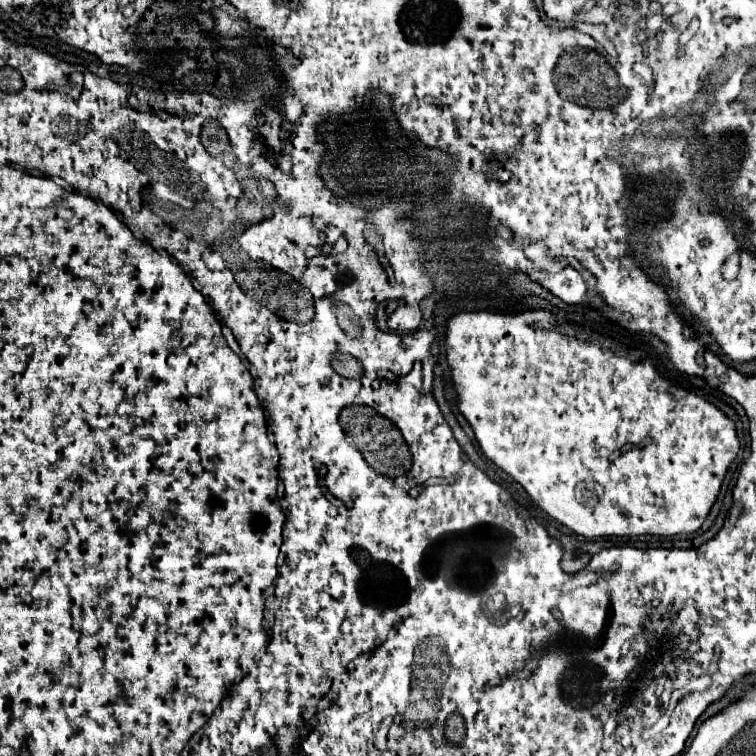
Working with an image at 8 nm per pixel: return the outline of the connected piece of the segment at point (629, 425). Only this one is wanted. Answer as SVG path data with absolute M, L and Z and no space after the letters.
M490 311L458 313L446 325L446 353L448 353L448 363L452 367L452 379L458 391L458 407L462 415L468 419L468 423L472 425L482 453L496 467L500 467L514 481L518 481L542 511L546 511L558 523L566 525L576 535L594 539L594 537L608 537L608 535L670 537L680 533L694 533L708 517L710 507L718 497L728 465L738 455L738 437L736 437L734 423L712 403L662 379L656 373L650 359L646 359L644 363L632 363L628 357L613 351L609 347L610 342L612 338L609 336L599 335L589 328L587 331L585 327L568 322L564 318L555 319L546 311L518 313L518 315L500 315Z

